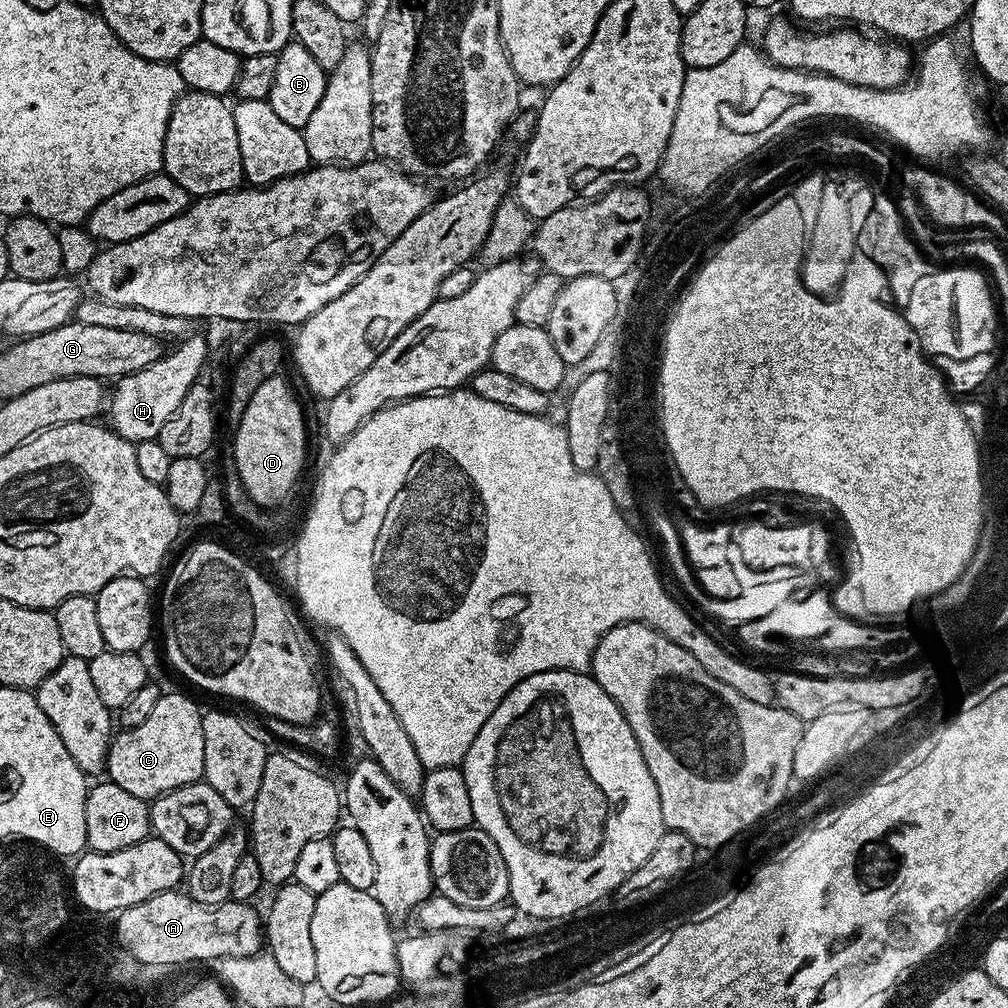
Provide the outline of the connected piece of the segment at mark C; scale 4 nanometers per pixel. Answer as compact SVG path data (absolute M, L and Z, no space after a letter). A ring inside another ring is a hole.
M180 692L161 694L150 718L137 728L117 731L108 748L107 779L149 802L175 788L197 783L203 774L202 708Z

